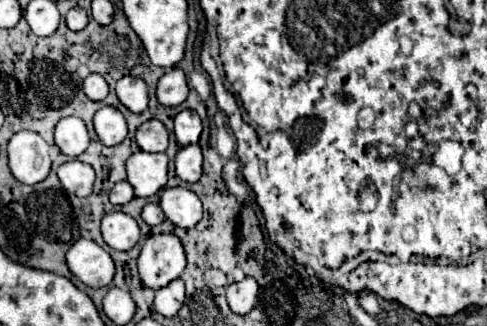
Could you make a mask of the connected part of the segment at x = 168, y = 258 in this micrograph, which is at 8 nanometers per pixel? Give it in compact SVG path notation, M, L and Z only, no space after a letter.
M174 234L150 236L138 256L140 280L146 288L158 290L180 278L186 268L186 256Z

